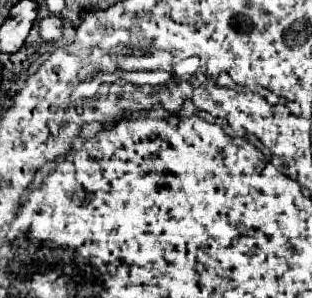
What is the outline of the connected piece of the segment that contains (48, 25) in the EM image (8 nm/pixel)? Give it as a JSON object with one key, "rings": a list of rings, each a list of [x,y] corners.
{"rings":[[[44,17],[38,21],[38,33],[44,41],[58,41],[64,33],[64,23],[58,17]]]}

